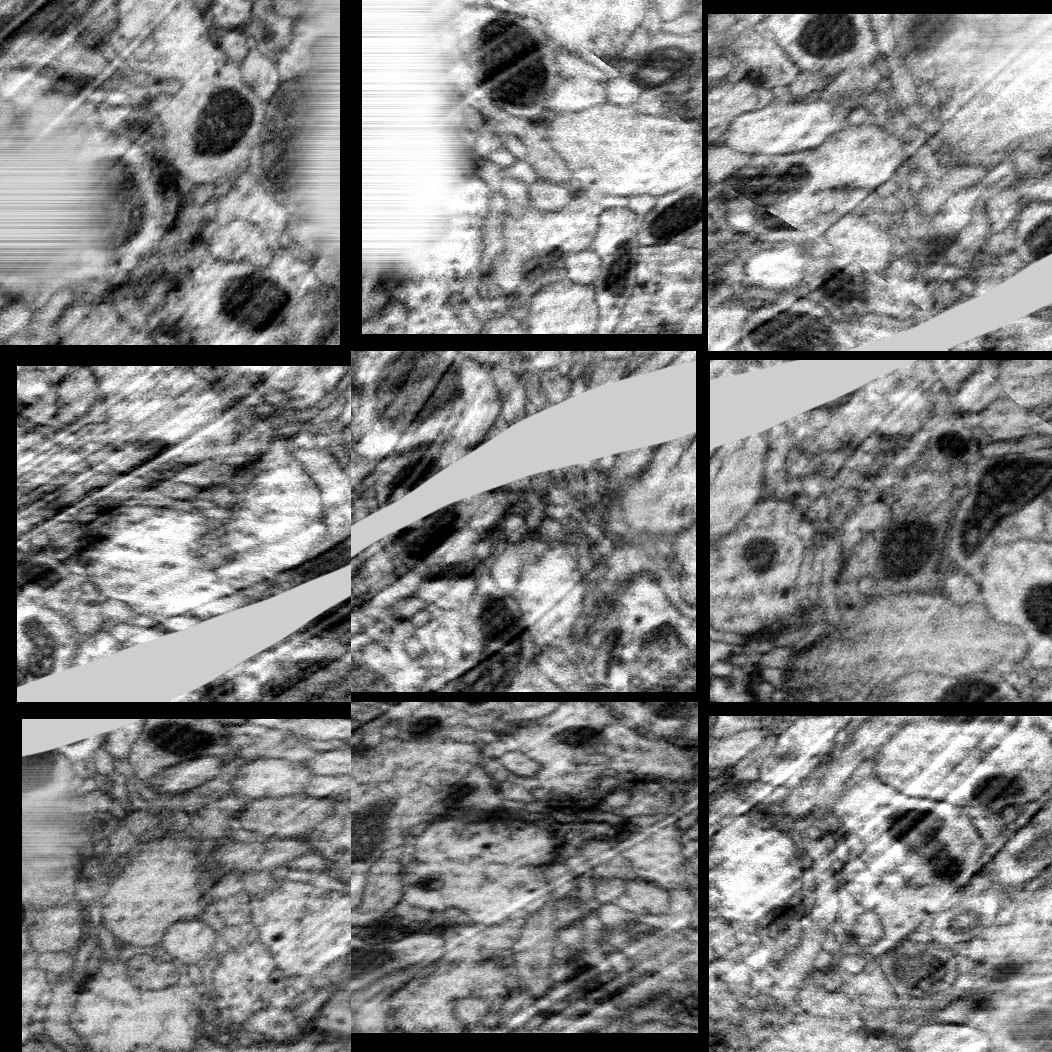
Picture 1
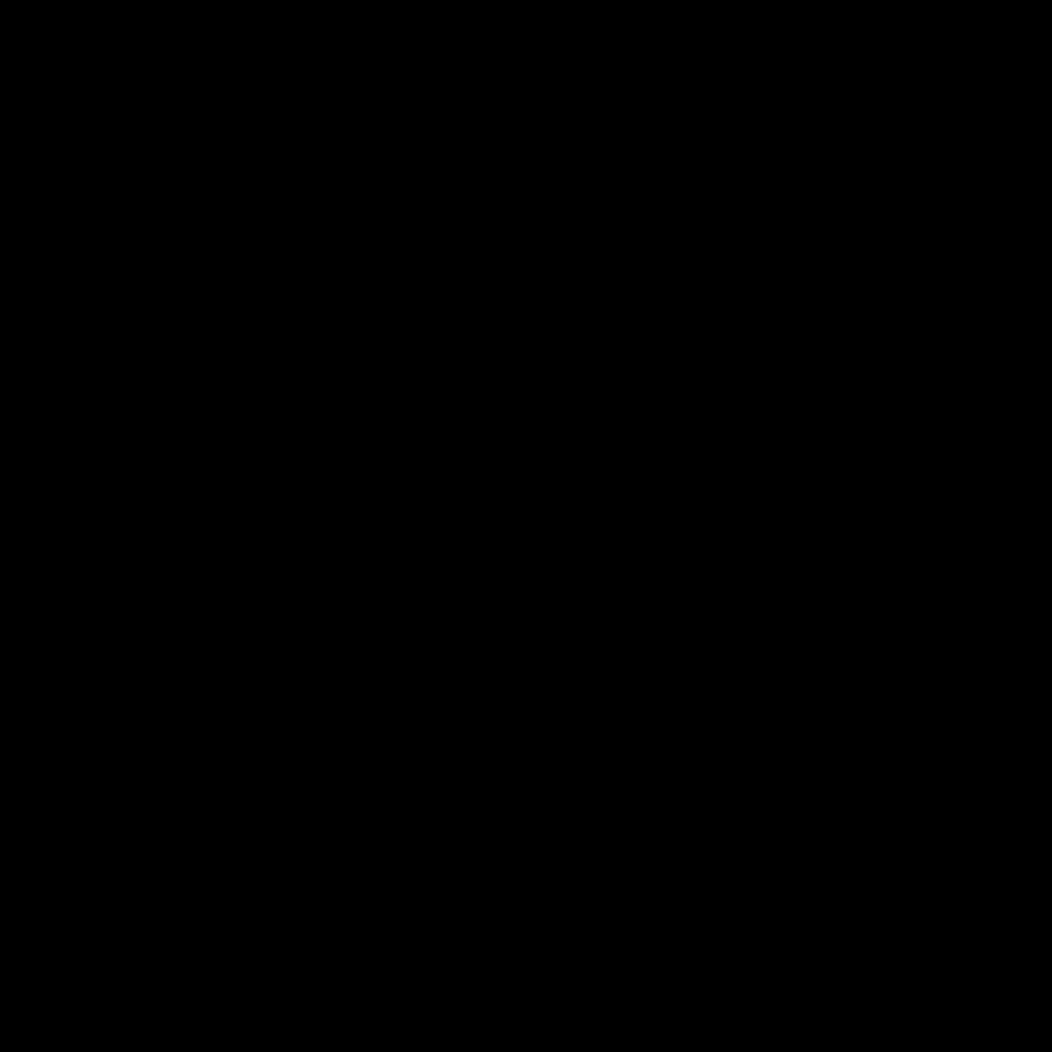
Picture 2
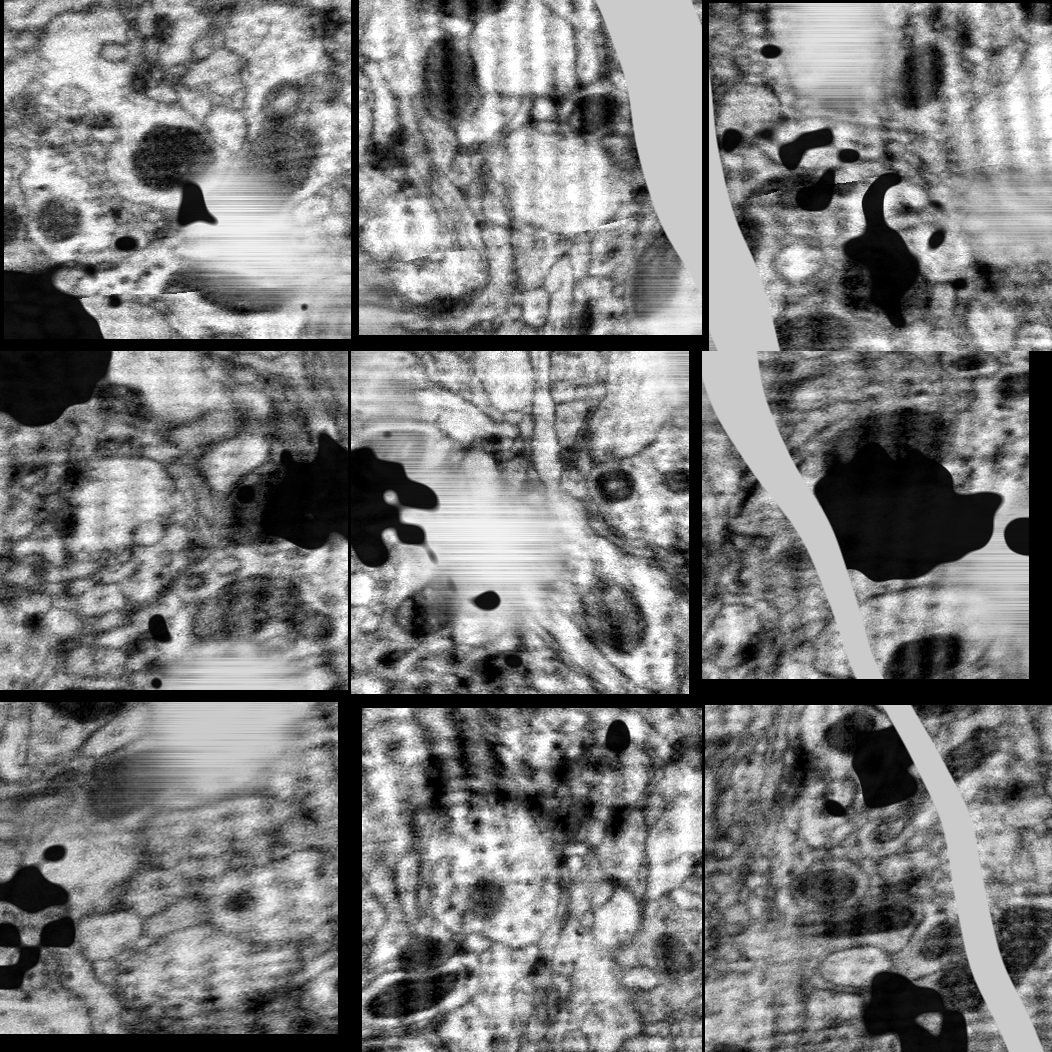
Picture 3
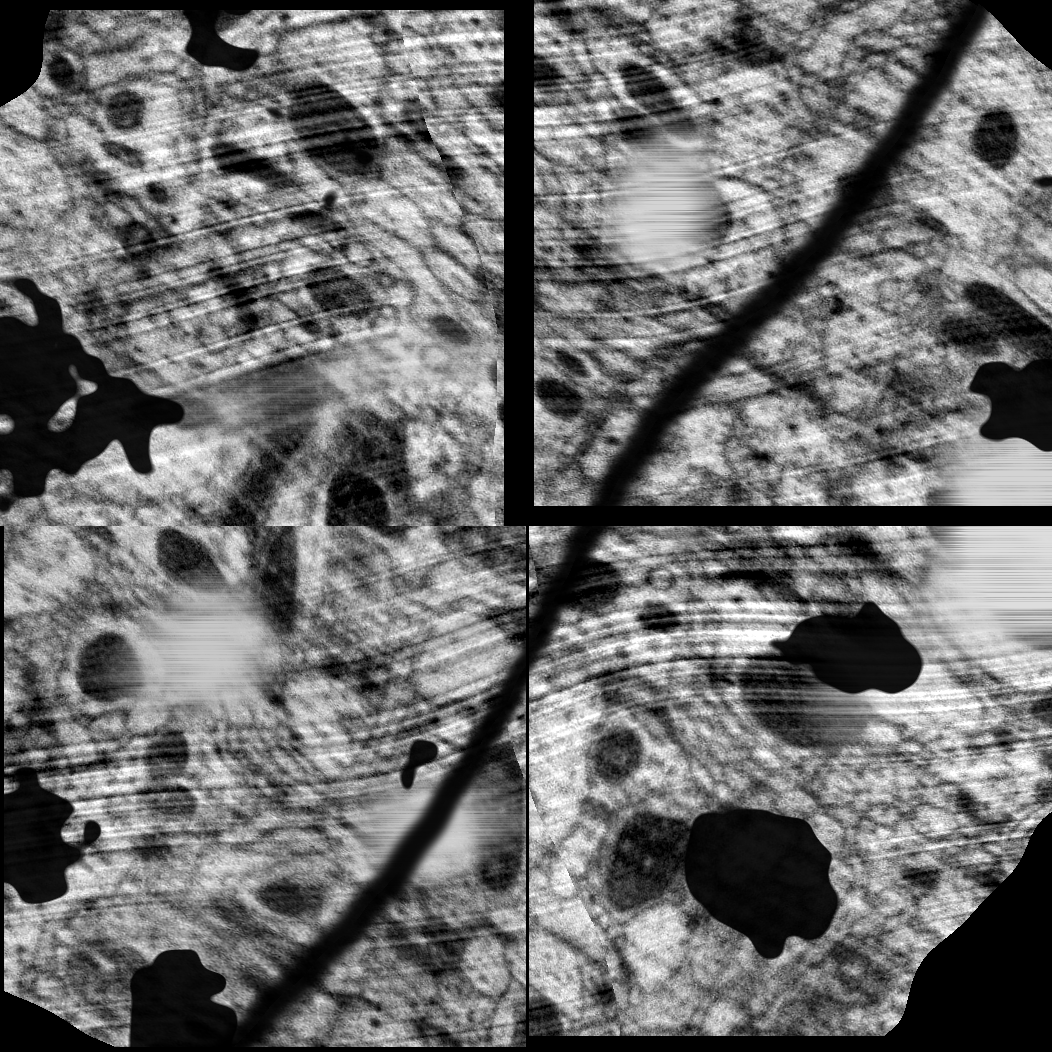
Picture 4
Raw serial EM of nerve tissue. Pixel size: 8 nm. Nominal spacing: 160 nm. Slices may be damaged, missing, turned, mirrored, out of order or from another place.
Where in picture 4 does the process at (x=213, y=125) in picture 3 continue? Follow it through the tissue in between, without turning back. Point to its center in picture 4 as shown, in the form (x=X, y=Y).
(x=148, y=716)

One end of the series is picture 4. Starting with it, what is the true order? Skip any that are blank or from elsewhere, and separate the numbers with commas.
4, 3, 1

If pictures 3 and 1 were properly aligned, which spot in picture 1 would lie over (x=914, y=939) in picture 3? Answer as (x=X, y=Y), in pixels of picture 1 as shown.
(x=1000, y=1025)

